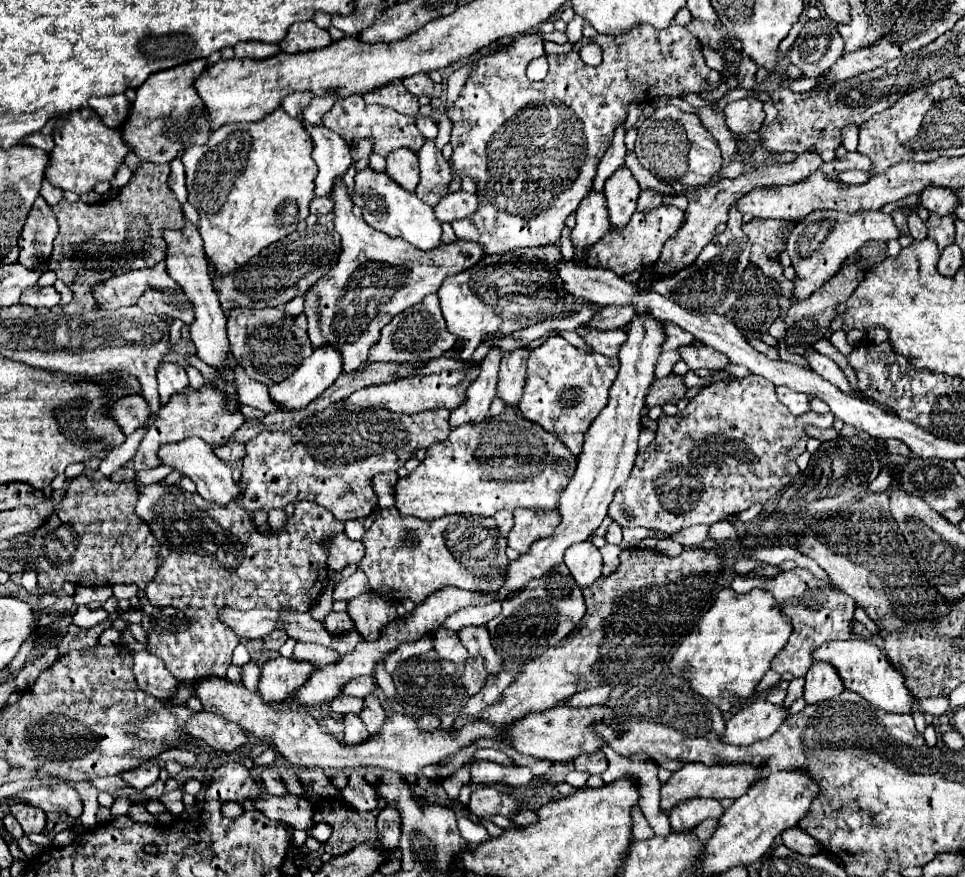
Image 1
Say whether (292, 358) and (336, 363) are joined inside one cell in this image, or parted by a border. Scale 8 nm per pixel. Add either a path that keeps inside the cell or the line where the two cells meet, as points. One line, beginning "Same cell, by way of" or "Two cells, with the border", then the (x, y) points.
Two cells, with the border (269, 387), (287, 380), (296, 371), (296, 368), (299, 368), (300, 364), (303, 364), (304, 360), (312, 355), (313, 348)

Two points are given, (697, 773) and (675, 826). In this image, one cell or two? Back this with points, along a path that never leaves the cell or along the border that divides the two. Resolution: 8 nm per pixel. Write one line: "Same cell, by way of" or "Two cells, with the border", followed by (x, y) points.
Two cells, with the border (667, 813), (672, 808), (675, 808), (680, 802), (692, 798), (713, 798), (714, 800), (720, 801)

